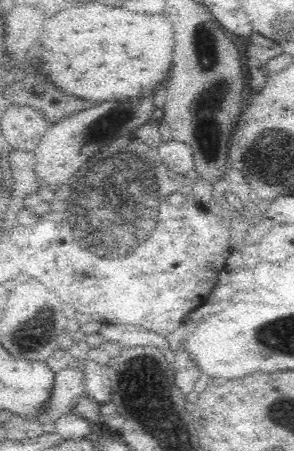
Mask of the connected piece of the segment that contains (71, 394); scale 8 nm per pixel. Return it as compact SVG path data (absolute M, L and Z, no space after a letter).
M70 367L55 373L55 385L50 399L46 402L41 416L35 419L42 423L54 422L63 414L72 411L77 399L84 394L84 380L83 368L80 367Z

